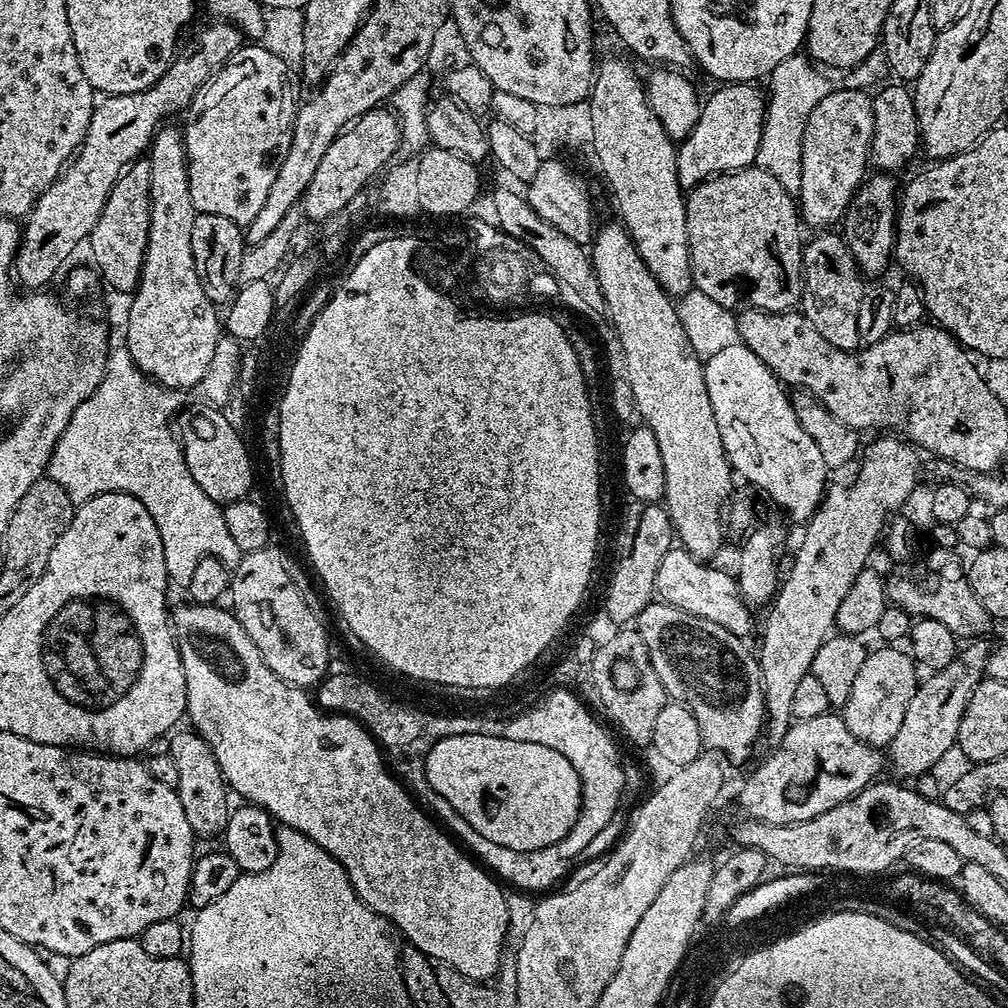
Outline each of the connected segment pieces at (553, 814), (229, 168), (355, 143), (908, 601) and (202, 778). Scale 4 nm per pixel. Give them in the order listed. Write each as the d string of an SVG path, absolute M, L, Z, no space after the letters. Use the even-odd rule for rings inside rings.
M454 734L434 742L424 759L424 773L433 793L446 798L482 838L490 838L490 842L510 850L553 847L570 834L570 826L574 826L580 813L582 786L578 770L558 750L538 746L538 742L514 742L502 734Z
M252 42L249 46L241 46L239 50L232 55L232 59L197 92L192 99L190 107L187 109L186 117L188 121L182 124L184 133L184 145L188 155L188 181L190 182L190 196L194 198L194 206L197 213L205 212L206 214L218 214L222 218L230 218L235 224L246 226L254 222L258 215L258 210L266 202L266 194L270 194L270 186L274 186L274 178L278 174L278 166L282 166L282 158L286 158L286 150L290 150L290 138L292 137L292 122L296 119L296 110L298 99L296 92L292 89L292 72L290 64L271 53L268 48L261 46L259 43Z
M384 106L369 110L355 124L345 128L338 138L334 138L330 150L322 154L322 163L304 191L303 215L323 222L338 214L338 210L342 210L354 194L369 187L368 180L374 179L376 171L401 148L400 121L396 113Z
M933 547L932 553L924 560L924 573L915 580L912 576L896 576L886 584L886 596L904 612L909 612L912 618L924 617L942 622L948 630L961 641L967 642L977 638L987 637L988 631L994 625L994 618L978 602L974 590L970 590L970 582L966 575L965 565L960 564L957 554L951 548Z
M176 730L171 733L169 755L174 758L178 769L178 786L175 789L182 802L182 811L186 813L186 822L190 822L193 837L223 837L230 811L230 803L228 804L230 789L218 766L218 758L214 758L214 750L199 732L180 731Z

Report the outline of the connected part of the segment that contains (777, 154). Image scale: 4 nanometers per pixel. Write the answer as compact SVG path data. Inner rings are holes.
M797 54L786 58L786 62L778 62L770 77L772 85L766 88L764 125L762 138L758 142L756 164L774 174L785 190L793 194L799 193L802 186L802 138L808 115L834 87L834 81L819 71L823 72L807 55Z

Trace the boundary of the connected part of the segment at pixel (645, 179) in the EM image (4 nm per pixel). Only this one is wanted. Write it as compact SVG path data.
M608 56L596 65L596 79L592 82L592 94L587 102L593 127L590 148L596 151L600 172L612 191L612 200L616 203L617 210L620 211L619 223L628 229L642 262L648 267L650 274L654 274L654 278L665 292L673 298L686 295L694 285L686 230L686 192L681 188L676 173L677 145L672 137L666 134L662 122L658 122L654 110L648 105L645 81L622 57Z

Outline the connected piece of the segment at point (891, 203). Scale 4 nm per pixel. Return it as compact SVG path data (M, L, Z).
M872 174L857 188L852 201L844 211L842 235L848 254L861 273L880 272L894 256L896 235L896 209L898 207L898 184L891 175Z

